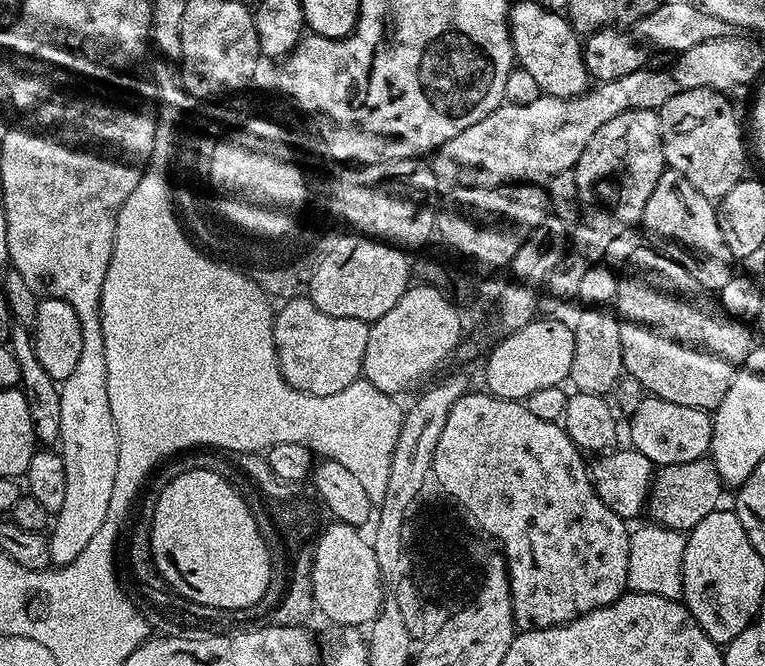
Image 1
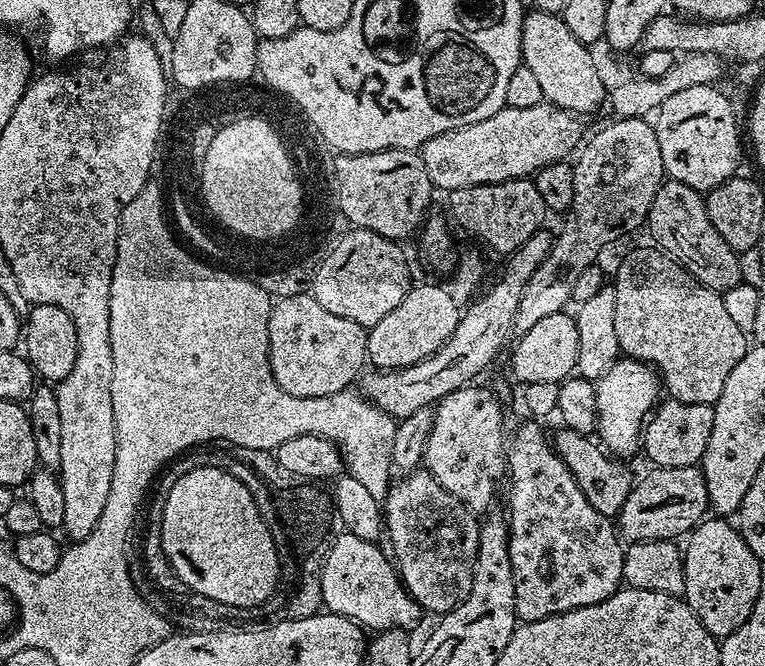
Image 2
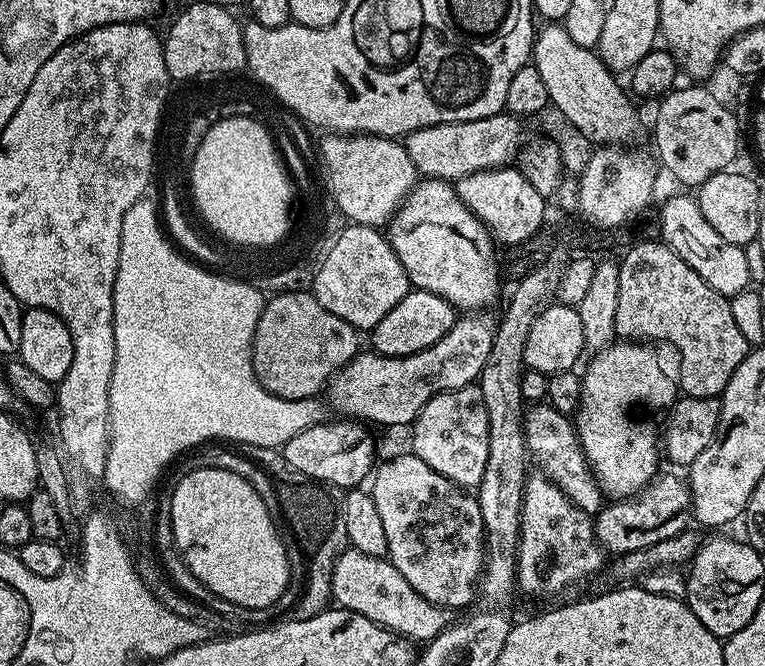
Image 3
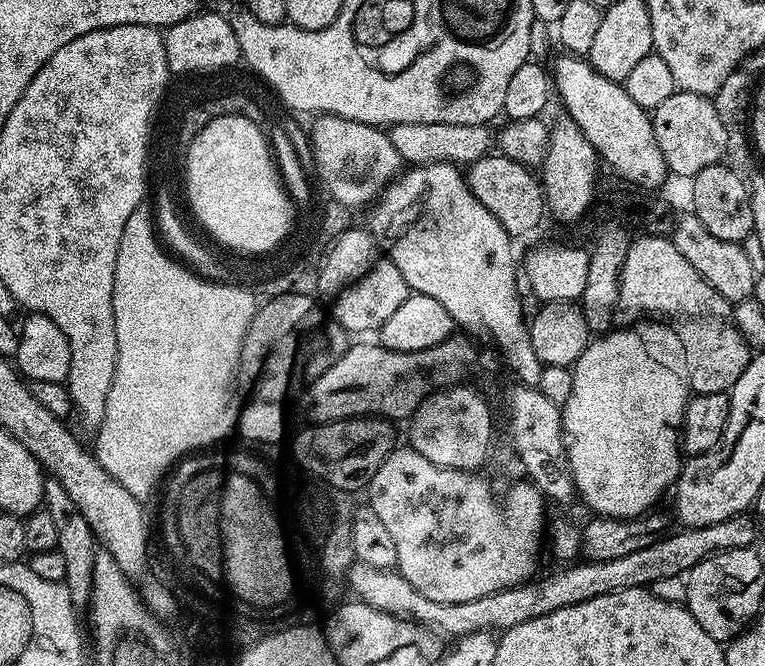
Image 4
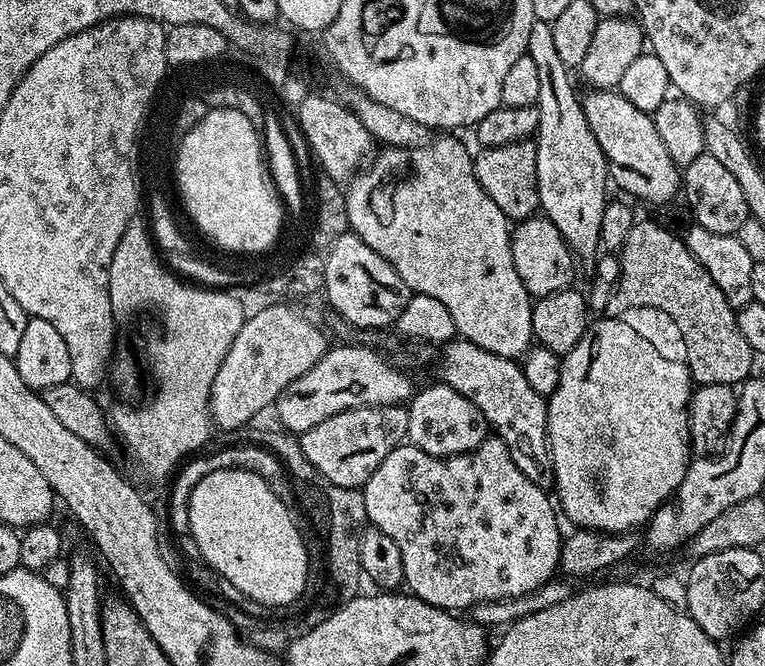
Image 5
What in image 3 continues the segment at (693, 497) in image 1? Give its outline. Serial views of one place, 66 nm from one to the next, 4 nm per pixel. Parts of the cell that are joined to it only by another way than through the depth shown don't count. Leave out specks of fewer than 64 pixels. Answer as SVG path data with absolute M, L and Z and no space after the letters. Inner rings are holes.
M658 474L635 496L605 503L595 513L596 541L609 557L615 558L634 550L646 550L646 546L654 546L654 542L662 542L665 538L674 538L674 534L689 527L691 520L692 495L687 479L683 475Z

